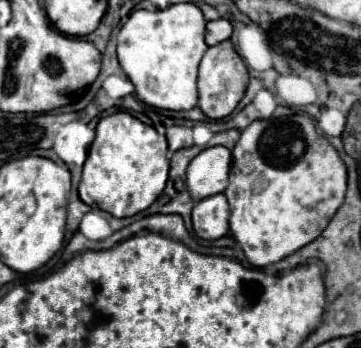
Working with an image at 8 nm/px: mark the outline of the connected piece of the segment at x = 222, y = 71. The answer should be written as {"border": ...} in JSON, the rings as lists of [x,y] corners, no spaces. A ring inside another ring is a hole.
{"border":[[[229,40],[215,44],[215,46],[207,48],[207,52],[199,64],[197,90],[201,90],[201,104],[197,104],[197,106],[201,106],[201,110],[207,118],[221,120],[221,118],[229,116],[235,110],[235,106],[241,102],[247,82],[249,82],[247,66],[245,66],[243,58],[235,52],[233,44]],[[199,80],[201,80],[201,86],[199,86]]]}

